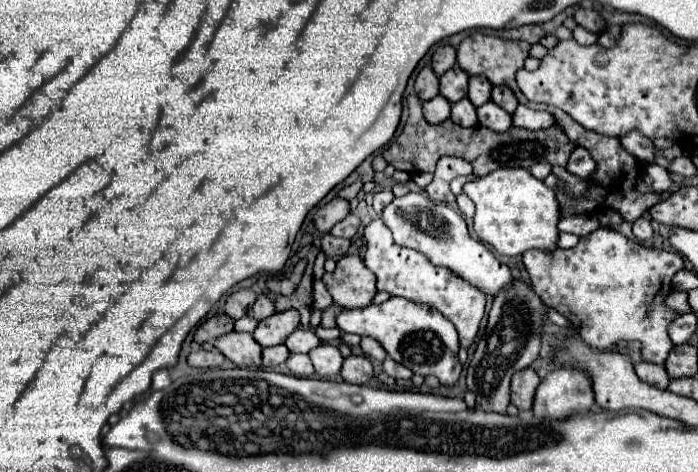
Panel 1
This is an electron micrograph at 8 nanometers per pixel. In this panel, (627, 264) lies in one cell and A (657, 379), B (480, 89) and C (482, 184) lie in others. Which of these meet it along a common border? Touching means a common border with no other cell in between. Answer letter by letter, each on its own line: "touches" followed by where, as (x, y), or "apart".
A: touches (653, 362)
B: apart
C: touches (540, 250)

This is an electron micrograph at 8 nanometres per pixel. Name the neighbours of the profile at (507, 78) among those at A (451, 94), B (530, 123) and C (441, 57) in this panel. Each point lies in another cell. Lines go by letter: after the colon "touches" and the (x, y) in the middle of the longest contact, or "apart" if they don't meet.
A: touches (460, 67)
B: touches (526, 105)
C: touches (456, 55)

